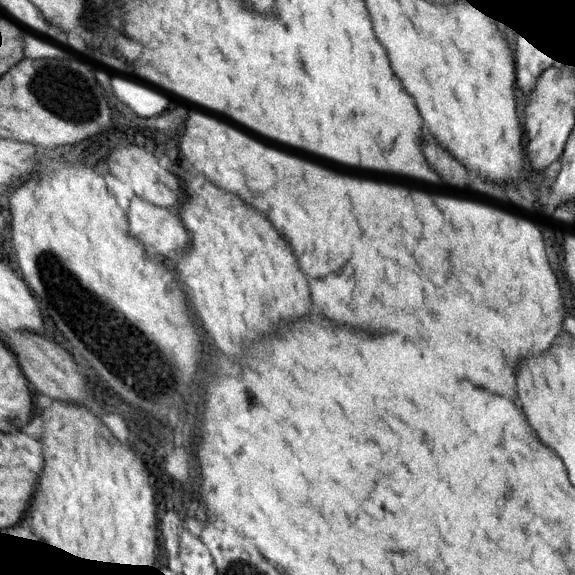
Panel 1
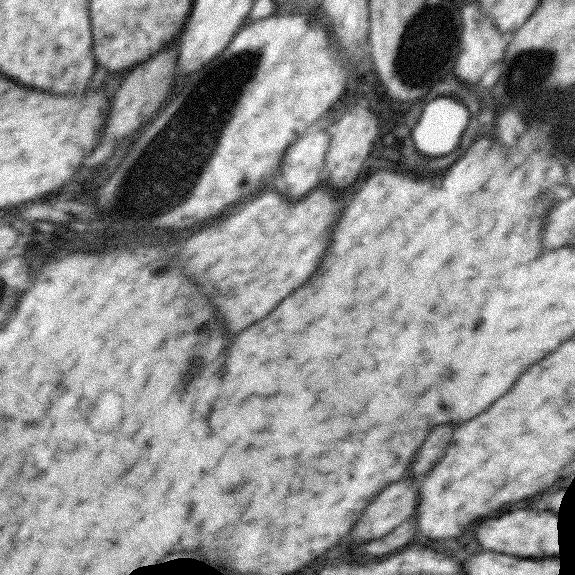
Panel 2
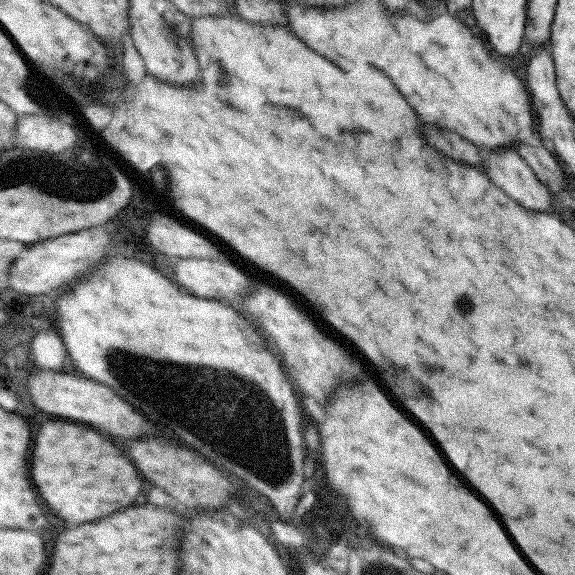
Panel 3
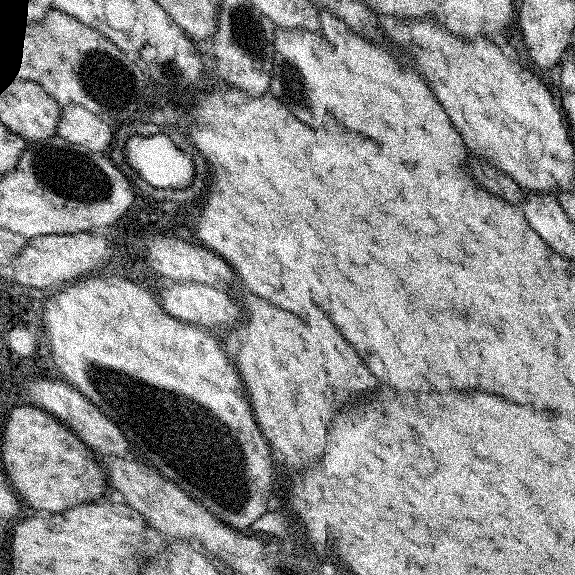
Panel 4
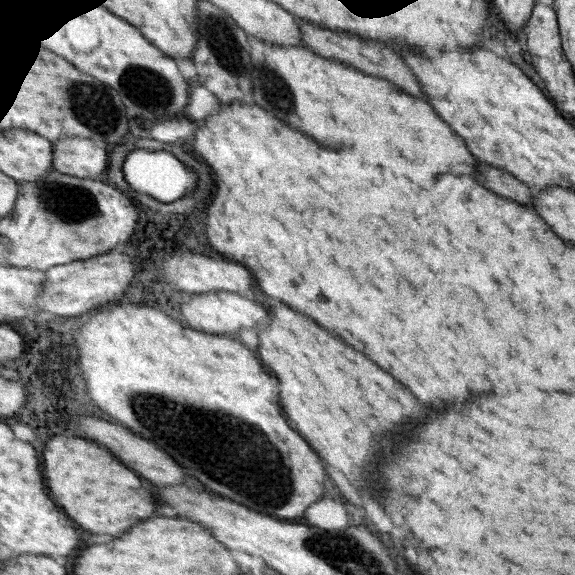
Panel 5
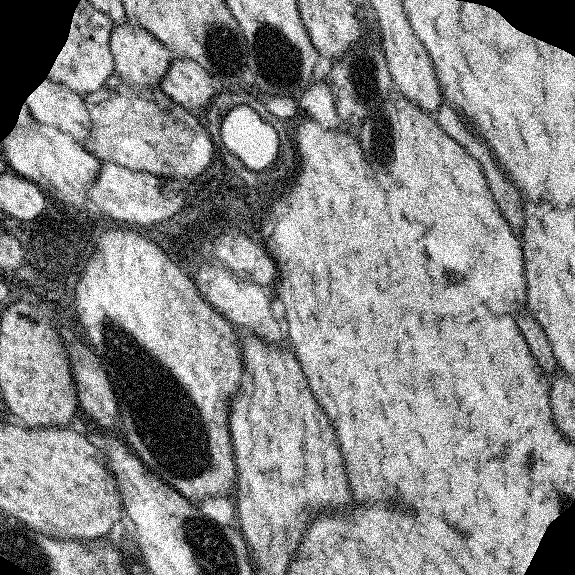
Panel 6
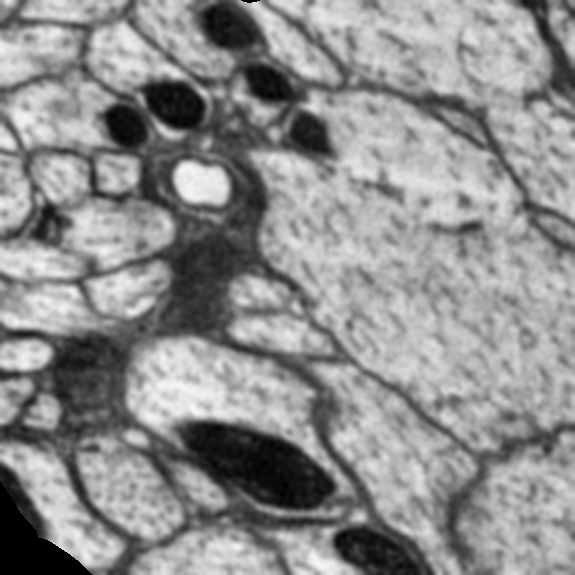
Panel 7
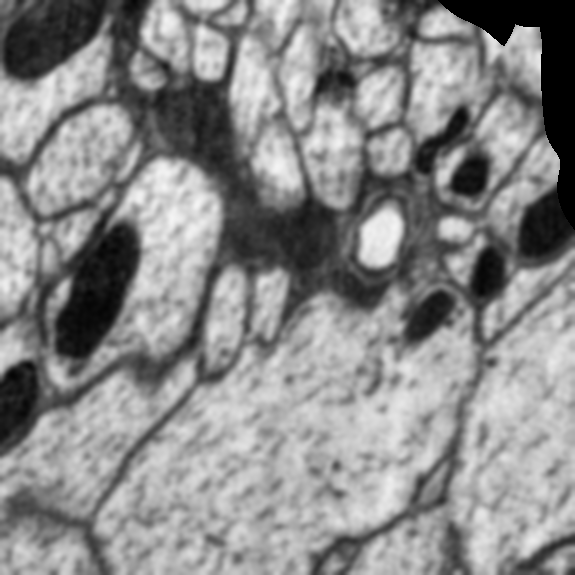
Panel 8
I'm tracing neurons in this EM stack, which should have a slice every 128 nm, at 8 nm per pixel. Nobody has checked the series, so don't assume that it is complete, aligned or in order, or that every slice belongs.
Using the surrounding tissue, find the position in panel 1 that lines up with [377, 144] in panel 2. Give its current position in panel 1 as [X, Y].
[166, 162]

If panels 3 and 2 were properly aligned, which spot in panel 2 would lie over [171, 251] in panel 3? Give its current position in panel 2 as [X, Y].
[329, 147]

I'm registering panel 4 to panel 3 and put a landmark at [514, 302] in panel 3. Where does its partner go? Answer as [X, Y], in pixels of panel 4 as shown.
[509, 319]

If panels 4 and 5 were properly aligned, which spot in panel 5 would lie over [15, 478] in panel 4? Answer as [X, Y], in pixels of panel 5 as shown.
[48, 507]

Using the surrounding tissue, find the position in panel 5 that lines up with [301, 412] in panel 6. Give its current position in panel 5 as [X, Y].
[363, 387]

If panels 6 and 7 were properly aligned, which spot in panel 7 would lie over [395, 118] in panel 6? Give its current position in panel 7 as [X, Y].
[292, 87]

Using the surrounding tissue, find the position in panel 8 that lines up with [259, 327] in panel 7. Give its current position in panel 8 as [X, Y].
[242, 273]

